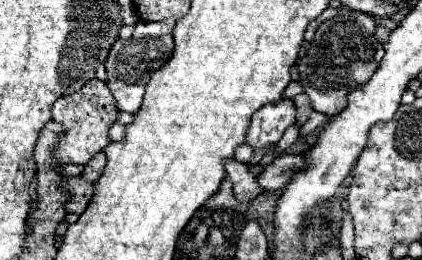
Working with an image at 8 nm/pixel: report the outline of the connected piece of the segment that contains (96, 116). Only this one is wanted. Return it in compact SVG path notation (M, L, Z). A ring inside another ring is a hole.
M93 78L83 86L81 92L73 96L63 96L53 104L53 120L65 126L65 134L59 140L57 150L53 152L55 158L67 164L87 164L97 152L101 152L109 144L109 128L117 120L117 102L113 102L113 94L109 92L107 84Z

